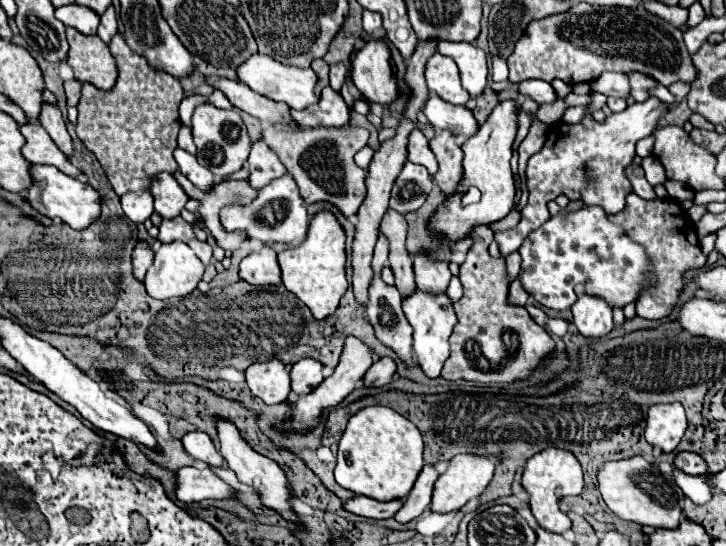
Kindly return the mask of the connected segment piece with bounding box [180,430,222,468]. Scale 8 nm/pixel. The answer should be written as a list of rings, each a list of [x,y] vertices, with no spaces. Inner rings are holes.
[[[200,430],[188,432],[188,434],[184,434],[184,436],[180,438],[180,442],[182,442],[184,450],[186,450],[192,458],[206,462],[210,468],[216,468],[216,466],[222,464],[222,456],[220,456],[220,452],[214,448],[214,444],[212,444],[212,440],[210,440],[208,434],[204,434],[204,432],[200,432]]]

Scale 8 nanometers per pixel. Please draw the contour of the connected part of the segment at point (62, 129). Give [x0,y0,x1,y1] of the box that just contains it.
[40,104,72,158]

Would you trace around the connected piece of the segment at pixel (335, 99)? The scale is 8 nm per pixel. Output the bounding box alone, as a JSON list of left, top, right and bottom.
[290,86,350,128]

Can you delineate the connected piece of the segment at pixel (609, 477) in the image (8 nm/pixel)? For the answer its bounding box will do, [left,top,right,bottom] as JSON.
[598,456,684,528]

